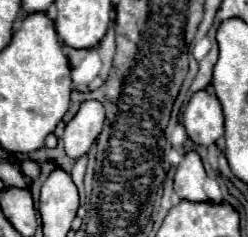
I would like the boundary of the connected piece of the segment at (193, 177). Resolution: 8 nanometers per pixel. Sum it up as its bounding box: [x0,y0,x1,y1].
[174,150,208,202]

